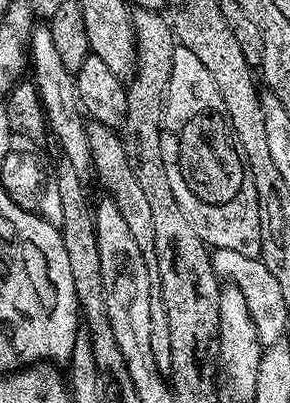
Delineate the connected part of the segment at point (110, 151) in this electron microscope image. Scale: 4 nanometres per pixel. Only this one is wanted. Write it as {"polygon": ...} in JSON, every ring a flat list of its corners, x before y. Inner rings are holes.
{"polygon":[[91,122,86,131,91,147,93,174,98,174,98,179,106,190,103,191,105,198,111,199,116,209,120,209,124,221,128,224,128,230,131,231,136,246,140,248,140,254,144,257,144,265,152,270,156,262,156,237,152,230,152,213,148,209,148,200,144,197,140,184,132,173,132,165,128,165,128,153,124,153,121,138,103,123]]}

